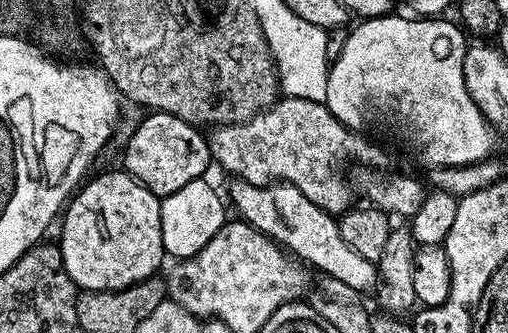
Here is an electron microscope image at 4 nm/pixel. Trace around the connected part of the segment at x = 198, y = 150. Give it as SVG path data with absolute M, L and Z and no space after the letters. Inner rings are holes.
M155 111L149 112L147 116L133 131L132 138L124 149L123 168L153 195L163 199L186 187L186 183L201 180L207 174L204 172L208 165L213 164L212 152L207 136L189 121Z

